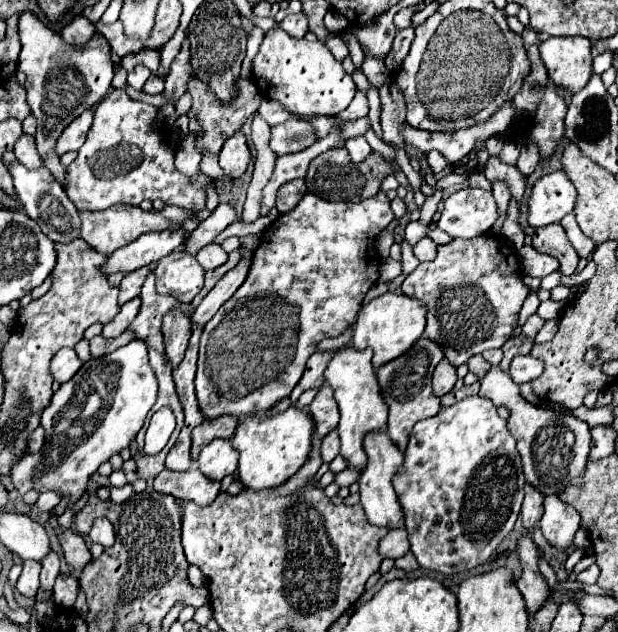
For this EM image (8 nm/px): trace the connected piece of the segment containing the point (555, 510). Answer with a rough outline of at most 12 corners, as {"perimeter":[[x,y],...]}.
{"perimeter":[[559,497],[545,499],[539,521],[559,551],[573,547],[579,513]]}

